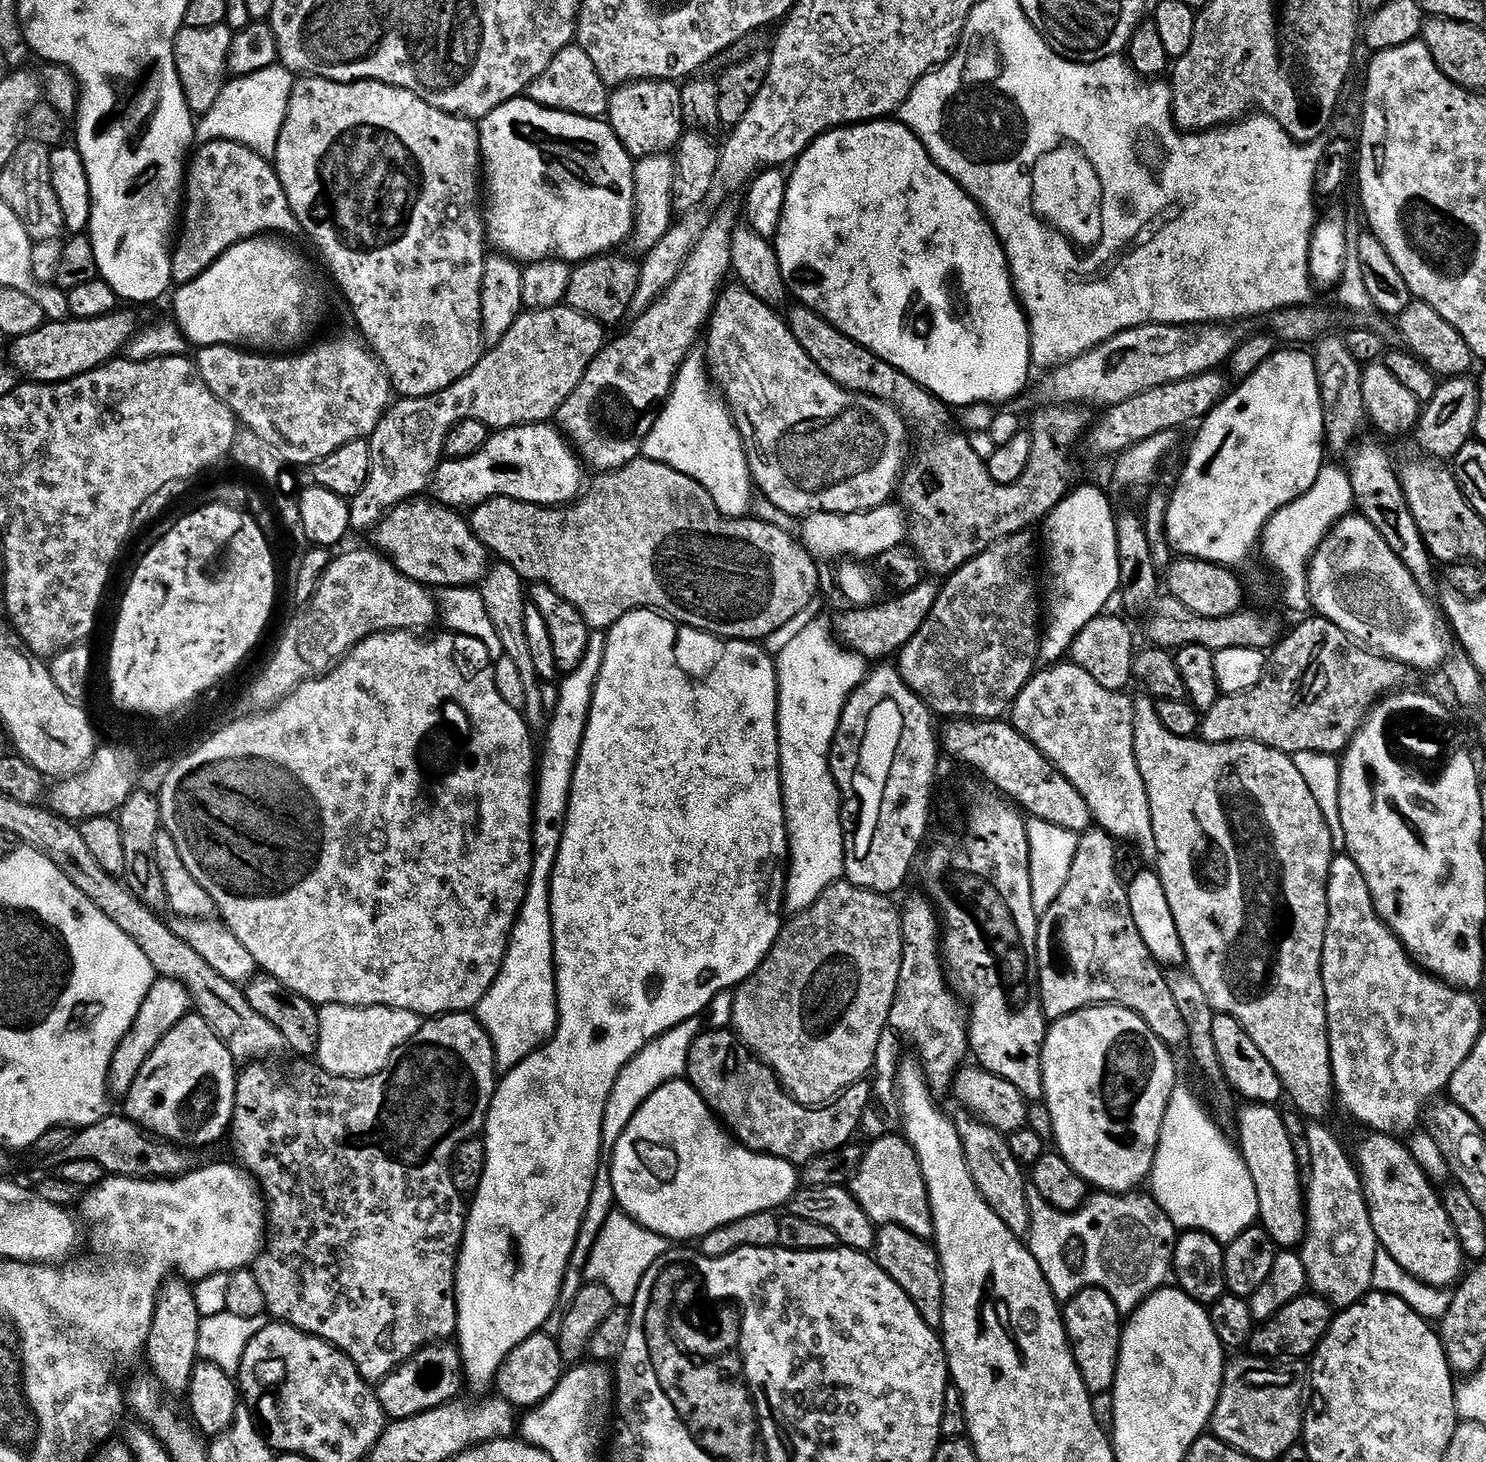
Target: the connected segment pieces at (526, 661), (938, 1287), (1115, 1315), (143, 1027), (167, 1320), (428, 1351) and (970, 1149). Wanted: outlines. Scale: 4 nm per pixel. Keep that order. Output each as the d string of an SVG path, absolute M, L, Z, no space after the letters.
M496 562L484 575L478 591L482 594L482 602L486 602L486 614L490 614L490 622L494 622L494 630L498 633L498 639L502 641L504 655L510 657L518 665L518 671L522 673L522 682L526 682L527 711L536 712L543 706L544 696L540 693L539 686L541 685L538 683L534 670L534 658L530 655L530 646L526 638L526 614L524 613L526 581L514 570L514 566Z
M897 1224L883 1225L876 1234L876 1246L874 1259L880 1265L882 1271L890 1274L902 1290L914 1302L918 1314L931 1328L937 1330L944 1326L944 1275L940 1269L940 1256L935 1247L921 1236L915 1236L910 1230L906 1230Z
M1084 1288L1063 1305L1062 1315L1068 1342L1082 1374L1082 1382L1086 1382L1086 1390L1093 1394L1111 1392L1118 1370L1122 1331L1122 1314L1114 1298L1100 1288Z
M158 978L154 986L150 986L150 994L146 994L142 1007L138 1010L138 1018L134 1018L134 1026L126 1030L126 1038L118 1042L118 1050L114 1050L114 1058L108 1071L108 1091L113 1097L123 1098L128 1095L130 1086L134 1086L134 1078L138 1078L138 1070L146 1066L146 1058L154 1054L158 1042L178 1026L178 1022L189 1015L194 1008L194 997L188 991L188 985L183 980Z
M168 1278L165 1279L164 1285L160 1288L160 1296L156 1299L156 1309L146 1345L146 1357L148 1356L149 1362L152 1363L151 1375L155 1383L165 1393L187 1393L192 1385L192 1371L198 1363L198 1330L202 1317L198 1310L198 1302L194 1302L192 1289L193 1285L183 1278Z
M437 1342L419 1348L405 1364L399 1364L384 1380L379 1381L375 1394L385 1417L405 1420L426 1410L440 1408L443 1404L451 1404L461 1395L460 1387L465 1387L465 1384L459 1347L452 1342Z
M967 1114L961 1115L961 1117L961 1120L958 1120L958 1127L960 1129L962 1150L966 1154L966 1162L970 1166L970 1174L974 1178L982 1198L988 1203L990 1210L994 1210L994 1214L998 1214L998 1218L1002 1218L1002 1222L1006 1222L1006 1226L1015 1236L1027 1237L1030 1230L1030 1206L1028 1205L1025 1169L1014 1158L1014 1154L1010 1154L1010 1146L1005 1133L994 1130L989 1124L982 1124L979 1120Z

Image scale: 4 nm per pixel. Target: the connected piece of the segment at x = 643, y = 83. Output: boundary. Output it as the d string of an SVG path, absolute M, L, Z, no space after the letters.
M633 80L631 84L620 85L609 95L606 122L612 127L628 155L633 158L671 153L686 131L680 84L671 80Z

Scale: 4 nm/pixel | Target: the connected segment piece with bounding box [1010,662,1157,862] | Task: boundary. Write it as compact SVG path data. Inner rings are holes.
M1071 662L1053 663L1037 671L1018 694L1010 709L1010 723L1086 798L1093 821L1117 841L1125 840L1140 851L1140 856L1149 862L1157 859L1154 842L1154 822L1150 818L1150 798L1146 794L1146 782L1138 770L1134 754L1133 701L1127 700L1124 692L1106 690Z

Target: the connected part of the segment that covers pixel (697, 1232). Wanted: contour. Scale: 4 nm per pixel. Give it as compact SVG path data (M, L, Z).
M684 1078L672 1080L654 1090L654 1094L642 1102L638 1114L630 1118L630 1126L626 1126L622 1138L618 1138L612 1155L612 1181L619 1211L670 1242L696 1242L701 1236L710 1234L710 1230L726 1226L726 1222L738 1222L738 1218L750 1214L780 1210L798 1190L796 1172L797 1165L789 1160L752 1152L740 1143Z

